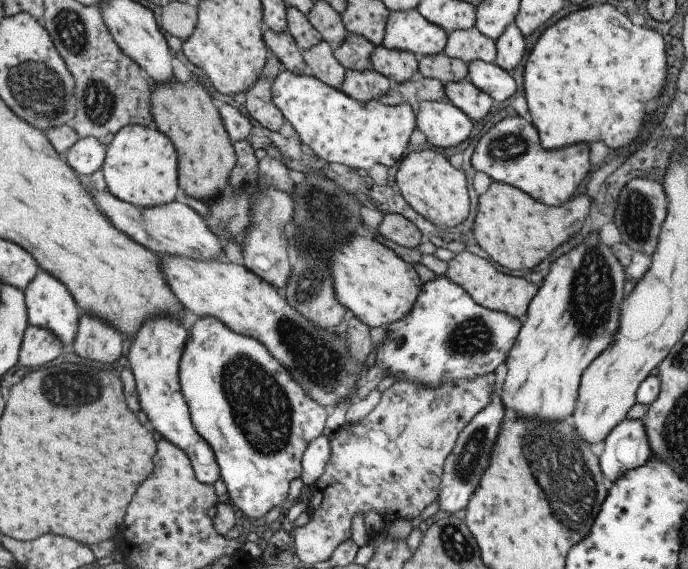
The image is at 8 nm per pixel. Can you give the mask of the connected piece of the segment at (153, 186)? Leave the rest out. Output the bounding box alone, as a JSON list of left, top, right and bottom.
[102,125,180,207]

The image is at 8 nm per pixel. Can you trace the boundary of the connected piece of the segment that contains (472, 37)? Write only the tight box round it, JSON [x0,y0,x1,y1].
[443,26,497,64]

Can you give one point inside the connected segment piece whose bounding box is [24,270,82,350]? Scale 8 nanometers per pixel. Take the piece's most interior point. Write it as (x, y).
(49, 305)

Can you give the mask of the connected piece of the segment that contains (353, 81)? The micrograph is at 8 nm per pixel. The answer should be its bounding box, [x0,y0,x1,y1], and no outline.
[340,68,392,104]

